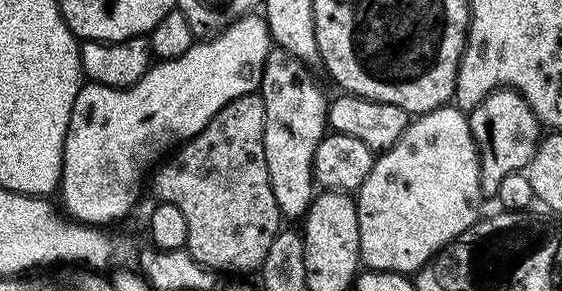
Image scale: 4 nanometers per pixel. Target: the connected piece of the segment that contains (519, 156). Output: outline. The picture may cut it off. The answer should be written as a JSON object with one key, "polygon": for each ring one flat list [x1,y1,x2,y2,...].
{"polygon":[[501,88,490,92,468,114,470,132,476,141,476,151,480,153,480,193,484,196,494,196,498,192,498,184,510,172,519,170,527,171,528,165,534,160,534,152,540,147,542,127,540,121,534,116,530,104,518,93,517,90]]}

